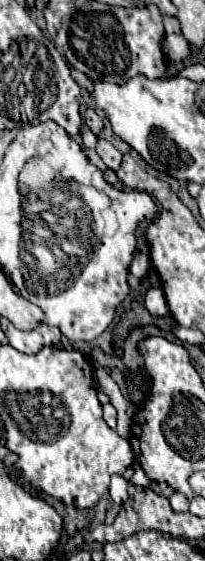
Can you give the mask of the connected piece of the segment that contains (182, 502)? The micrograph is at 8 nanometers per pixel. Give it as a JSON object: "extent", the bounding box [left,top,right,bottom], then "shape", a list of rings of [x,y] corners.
{"extent":[168,492,188,512],"shape":[[[174,492],[168,500],[170,500],[170,504],[172,504],[172,510],[174,510],[174,512],[186,512],[186,510],[188,510],[188,498],[186,498],[184,494]]]}

